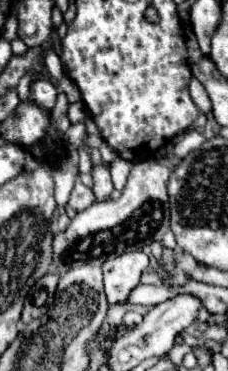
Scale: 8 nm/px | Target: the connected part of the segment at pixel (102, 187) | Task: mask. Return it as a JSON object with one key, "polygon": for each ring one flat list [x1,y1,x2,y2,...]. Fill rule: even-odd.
{"polygon":[[105,163,91,165,91,175,93,175,93,193,95,193,97,201,105,201,113,191,109,165,105,165]]}

